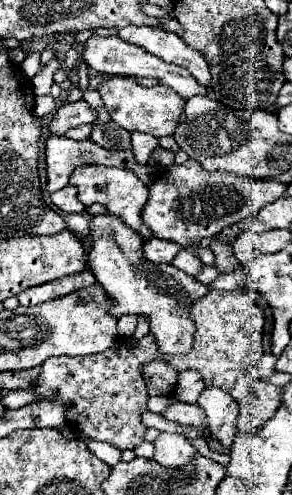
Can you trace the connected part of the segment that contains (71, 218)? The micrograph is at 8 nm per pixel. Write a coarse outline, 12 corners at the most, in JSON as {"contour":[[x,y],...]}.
{"contour":[[67,214],[69,228],[83,250],[91,250],[89,214]]}

